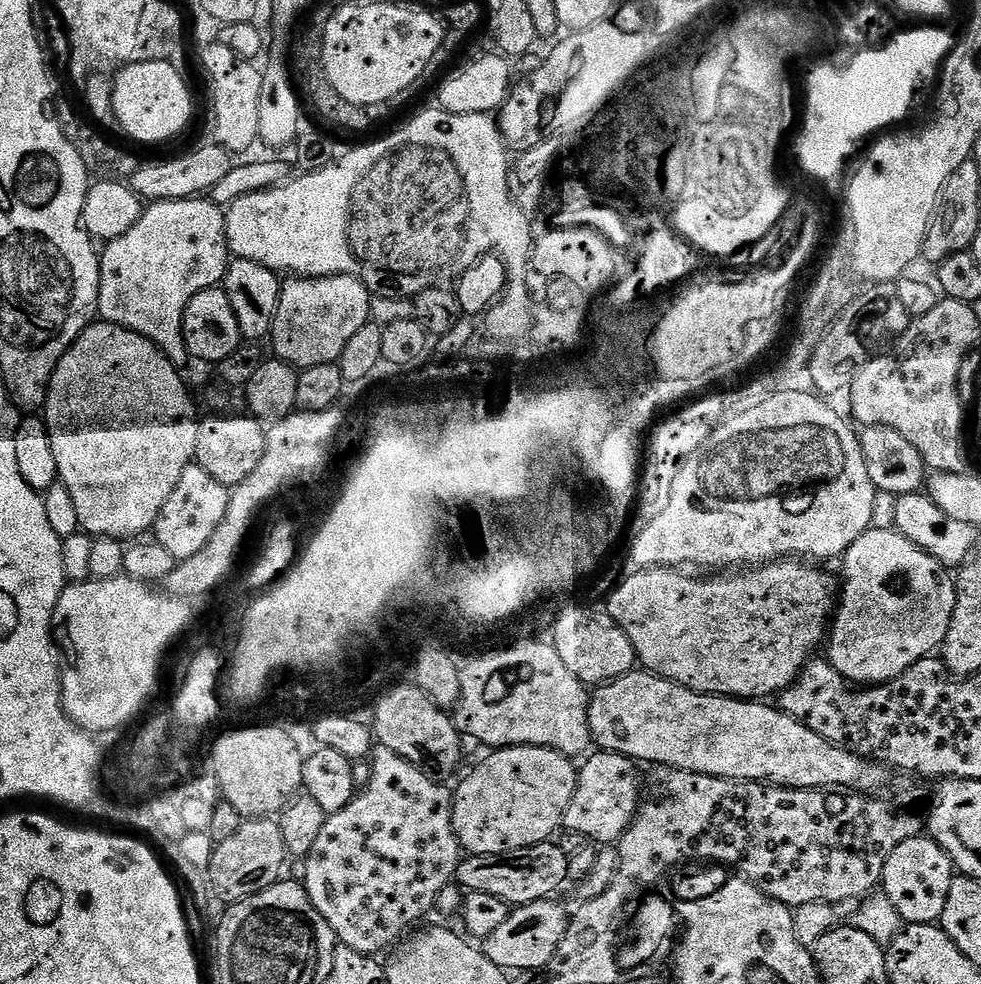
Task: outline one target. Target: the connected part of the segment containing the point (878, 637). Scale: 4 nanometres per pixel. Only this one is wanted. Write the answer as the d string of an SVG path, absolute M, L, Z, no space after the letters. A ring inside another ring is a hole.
M873 526L864 532L858 542L848 547L842 563L844 584L842 580L838 588L838 603L826 636L826 659L845 680L856 686L885 684L910 670L914 662L933 655L943 645L946 630L950 630L956 601L956 581L953 573L943 564L914 546L914 542L906 542L902 534L888 526Z

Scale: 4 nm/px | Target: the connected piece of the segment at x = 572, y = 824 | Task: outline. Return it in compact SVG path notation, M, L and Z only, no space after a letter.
M603 750L593 751L588 758L584 765L579 765L574 798L570 798L570 806L566 806L563 827L578 830L584 835L585 841L612 846L632 825L642 799L642 780L640 784L636 777L638 764L629 756Z

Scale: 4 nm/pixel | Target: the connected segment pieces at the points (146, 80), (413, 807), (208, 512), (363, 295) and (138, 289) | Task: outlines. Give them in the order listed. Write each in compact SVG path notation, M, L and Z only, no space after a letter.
M138 62L119 69L112 80L116 123L140 144L160 144L176 136L192 116L192 96L185 77L166 62Z
M377 747L370 761L373 768L370 782L342 810L331 813L318 833L314 850L303 861L302 883L318 914L334 930L337 941L364 956L375 957L380 954L376 952L391 949L405 933L415 929L419 925L416 923L435 906L444 887L453 883L462 849L452 825L454 796L441 781L431 780L418 766L394 754L394 750Z
M195 462L189 464L182 478L178 478L178 486L174 486L174 494L166 498L166 506L162 506L158 514L154 539L166 546L177 562L198 554L198 550L210 542L210 534L218 530L218 522L222 522L226 516L229 495L229 489L214 482L206 470L202 470Z
M306 276L283 281L278 310L270 333L279 359L297 370L336 364L346 342L370 322L374 297L368 287L353 276Z
M208 198L149 203L122 238L103 245L99 257L99 319L142 334L171 364L189 363L184 341L186 306L194 294L217 287L228 269L225 209Z

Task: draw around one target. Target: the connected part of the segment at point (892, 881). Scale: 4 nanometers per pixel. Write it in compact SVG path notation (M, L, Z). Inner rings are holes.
M917 834L899 844L886 858L882 892L890 898L905 925L934 924L939 921L942 910L946 910L946 898L950 894L953 875L952 859L946 850L942 850L942 846L938 846L931 836Z

